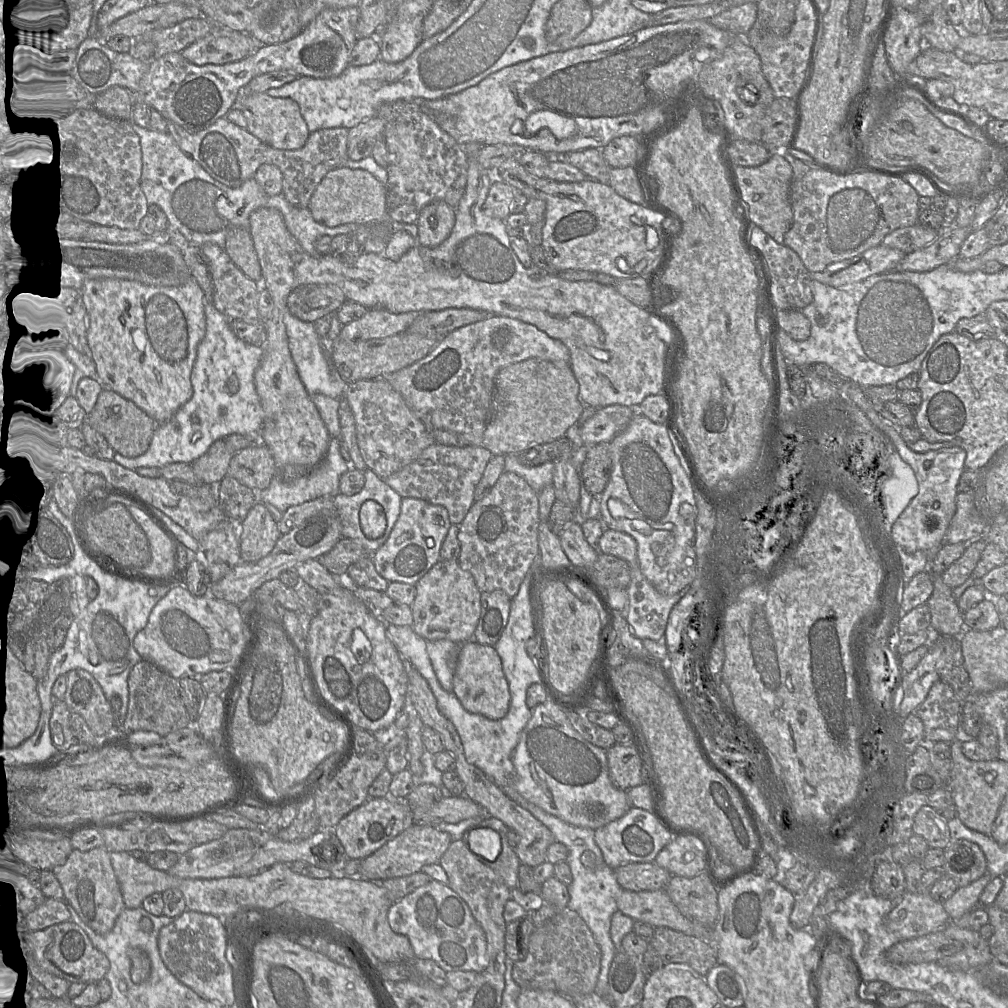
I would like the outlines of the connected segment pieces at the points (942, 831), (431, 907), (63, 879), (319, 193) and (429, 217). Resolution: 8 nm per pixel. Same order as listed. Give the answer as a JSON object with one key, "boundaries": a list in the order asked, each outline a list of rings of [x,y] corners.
{"boundaries":[[[[924,805],[914,817],[912,830],[923,837],[929,847],[944,849],[951,842],[947,821],[932,807]]],[[[433,880],[417,888],[395,902],[387,918],[395,933],[408,937],[416,957],[431,959],[446,972],[479,973],[488,965],[485,933],[467,903],[448,885]]],[[[103,845],[86,852],[72,850],[65,863],[55,867],[52,873],[63,890],[67,906],[96,933],[107,934],[125,905],[106,847]]],[[[341,167],[326,174],[308,207],[317,223],[330,228],[345,224],[378,224],[387,216],[387,189],[366,170]]],[[[435,201],[426,205],[417,221],[418,244],[436,247],[451,234],[455,225],[455,209],[444,201]]]]}

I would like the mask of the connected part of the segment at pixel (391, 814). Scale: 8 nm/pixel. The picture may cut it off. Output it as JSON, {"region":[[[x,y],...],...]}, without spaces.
{"region":[[[386,797],[368,798],[340,820],[334,833],[350,859],[364,859],[399,835],[411,823],[415,822],[412,821],[410,806],[392,802]]]}

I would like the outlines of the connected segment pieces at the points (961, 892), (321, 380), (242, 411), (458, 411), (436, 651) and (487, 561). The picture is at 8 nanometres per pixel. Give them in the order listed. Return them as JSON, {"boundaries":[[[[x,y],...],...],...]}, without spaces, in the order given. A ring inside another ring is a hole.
{"boundaries":[[[[986,872],[968,886],[959,887],[956,890],[943,904],[951,921],[961,918],[978,906],[980,895],[990,880],[991,876]]],[[[288,307],[284,313],[284,322],[291,356],[297,367],[299,377],[309,395],[324,394],[335,399],[341,399],[348,384],[341,377],[338,370],[326,360],[319,342],[319,336],[315,331],[314,323],[304,322],[295,317]]],[[[211,301],[204,303],[206,332],[197,348],[196,359],[190,381],[193,395],[167,422],[158,424],[148,449],[133,458],[114,453],[113,461],[130,469],[162,468],[172,463],[192,464],[217,440],[231,434],[246,436],[253,444],[260,443],[264,411],[254,384],[254,373],[259,366],[263,348],[247,344],[238,339],[230,327],[230,319],[220,313]],[[235,375],[239,389],[231,393],[227,381]]],[[[488,316],[449,333],[427,356],[385,378],[402,395],[429,432],[435,428],[448,430],[462,435],[473,446],[482,446],[483,434],[491,417],[497,373],[508,365],[529,358],[570,363],[570,352],[564,343],[549,337],[532,324],[504,316]]],[[[447,639],[426,640],[427,653],[434,672],[444,690],[453,692],[453,676],[462,643]]],[[[504,471],[489,492],[472,504],[459,525],[458,539],[461,552],[458,562],[461,568],[473,576],[481,593],[503,590],[510,599],[516,596],[535,557],[539,554],[539,523],[538,492],[514,472]]]]}

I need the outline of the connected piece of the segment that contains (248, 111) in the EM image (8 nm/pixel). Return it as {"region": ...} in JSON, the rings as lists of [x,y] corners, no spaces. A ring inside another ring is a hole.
{"region":[[[265,92],[262,93],[253,93],[248,95],[247,97],[238,100],[238,95],[235,101],[235,108],[238,108],[242,111],[243,115],[247,120],[247,130],[261,140],[263,143],[282,150],[297,150],[302,148],[309,135],[310,131],[306,125],[306,122],[300,112],[300,108],[298,104],[292,100],[291,98],[279,98],[279,97],[272,97],[266,94]]]}

